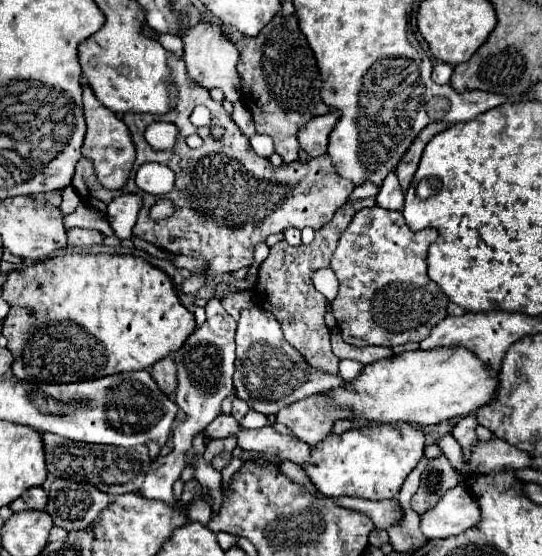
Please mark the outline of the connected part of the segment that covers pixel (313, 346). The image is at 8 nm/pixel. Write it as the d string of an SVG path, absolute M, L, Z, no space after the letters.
M363 198L363 200L353 200L341 206L333 220L315 230L315 240L307 246L289 246L285 240L277 242L267 260L259 268L259 280L253 288L253 298L255 302L269 310L281 324L285 340L303 354L305 362L321 372L327 374L337 374L339 372L339 358L333 354L331 344L329 344L329 328L323 320L327 312L327 298L319 294L311 282L311 274L317 272L319 268L327 268L329 260L337 248L337 242L345 228L349 226L353 214L357 214L365 206L375 206L375 198Z

